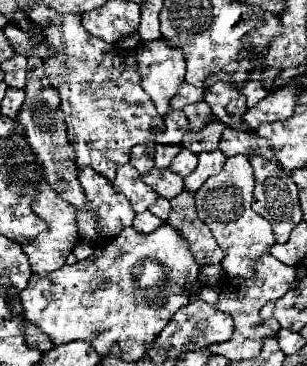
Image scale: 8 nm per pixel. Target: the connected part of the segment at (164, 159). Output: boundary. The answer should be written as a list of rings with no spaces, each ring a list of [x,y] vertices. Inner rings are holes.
[[[156,145],[156,153],[154,153],[154,161],[156,161],[156,167],[164,169],[170,165],[170,161],[178,155],[180,147],[176,145]]]

